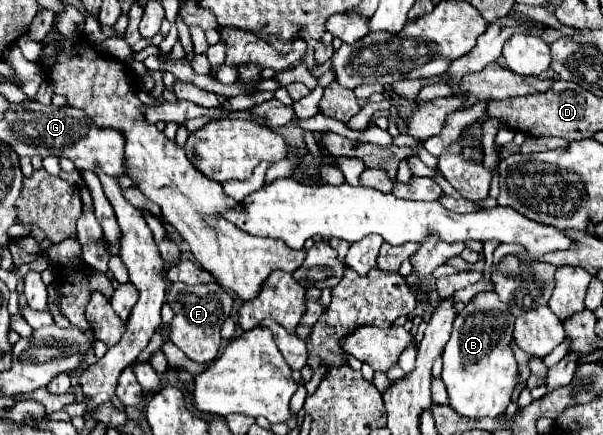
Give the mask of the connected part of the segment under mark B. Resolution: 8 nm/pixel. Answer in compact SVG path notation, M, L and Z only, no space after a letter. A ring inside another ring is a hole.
M478 293L456 317L450 341L444 347L442 381L450 395L450 407L472 419L498 417L506 411L518 383L518 363L512 351L516 317L496 293Z

